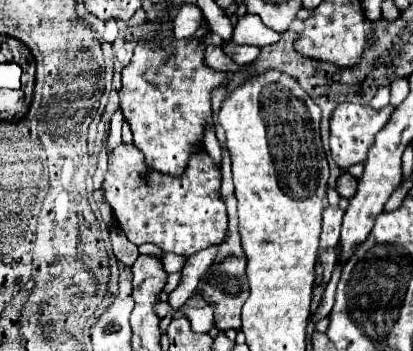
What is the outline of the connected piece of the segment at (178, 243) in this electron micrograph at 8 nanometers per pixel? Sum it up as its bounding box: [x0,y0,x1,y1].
[101,143,229,257]

